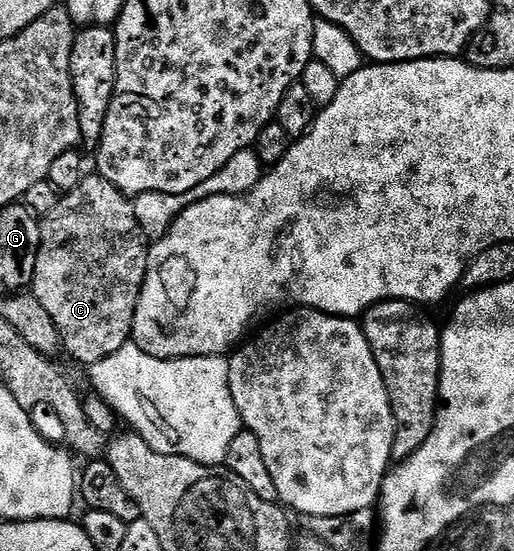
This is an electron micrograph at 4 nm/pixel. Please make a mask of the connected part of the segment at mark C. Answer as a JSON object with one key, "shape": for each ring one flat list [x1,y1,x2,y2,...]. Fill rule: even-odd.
{"shape":[[98,174,85,175,74,190,63,193,57,199,54,210,40,220,41,245,30,291,42,302,42,307,54,318,54,326,60,331,63,351,69,352,78,363,91,366,110,358,122,346,132,340,134,314,140,291,148,273,150,241,144,235,138,218,134,218,132,200,106,182]]}

